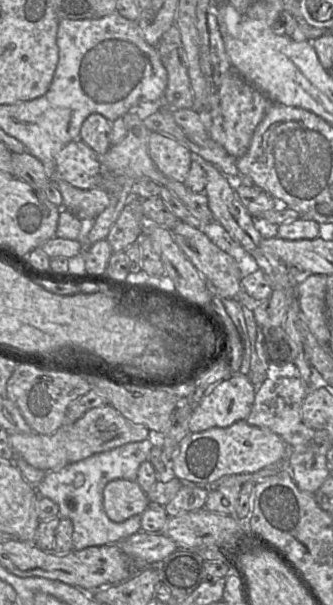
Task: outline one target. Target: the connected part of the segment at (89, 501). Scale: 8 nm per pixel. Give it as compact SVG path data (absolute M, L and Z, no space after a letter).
M149 439L124 444L49 471L37 484L38 495L56 502L59 505L58 516L72 521L72 549L119 544L141 530L141 515L131 516L121 522L114 522L107 516L103 508L103 490L109 482L116 479L135 480L140 465L147 460L152 447Z

